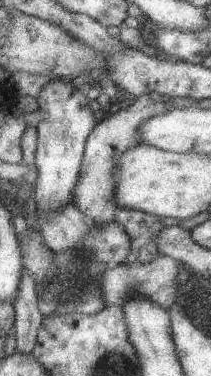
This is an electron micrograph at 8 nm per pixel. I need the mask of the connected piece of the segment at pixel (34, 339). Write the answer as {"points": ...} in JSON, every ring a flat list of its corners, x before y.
{"points":[[24,266,24,280,22,280,22,290,16,308,17,352,32,354,36,350,46,315,40,308,40,294,38,294,36,279,28,272,26,266]]}

